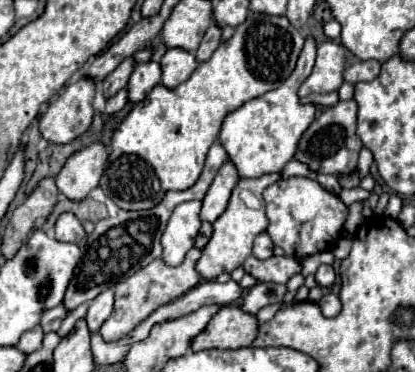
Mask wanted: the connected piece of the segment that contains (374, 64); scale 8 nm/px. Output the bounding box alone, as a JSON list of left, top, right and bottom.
[343,60,379,84]

